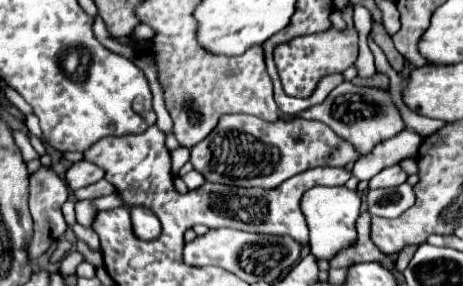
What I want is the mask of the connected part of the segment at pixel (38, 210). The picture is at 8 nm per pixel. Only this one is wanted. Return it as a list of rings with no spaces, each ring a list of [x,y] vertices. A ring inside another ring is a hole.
[[[40,166],[38,172],[30,174],[30,214],[34,218],[34,234],[26,248],[30,254],[28,258],[40,258],[42,252],[66,232],[66,222],[60,210],[66,198],[68,188],[52,168]]]

